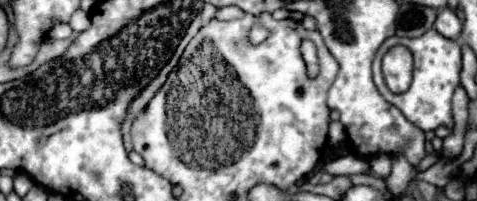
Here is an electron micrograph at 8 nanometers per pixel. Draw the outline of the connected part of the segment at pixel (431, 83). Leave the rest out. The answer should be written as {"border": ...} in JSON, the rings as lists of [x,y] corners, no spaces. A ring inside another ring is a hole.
{"border":[[[430,28],[430,32],[418,36],[418,38],[398,38],[392,36],[388,38],[376,58],[374,58],[374,84],[380,90],[380,94],[394,104],[396,108],[400,108],[400,112],[418,128],[426,130],[436,130],[438,126],[454,126],[452,120],[452,94],[454,90],[460,86],[460,44],[456,40],[450,40],[446,36],[442,36],[440,32],[436,32],[434,28]],[[392,46],[406,46],[412,56],[414,56],[414,76],[412,76],[412,84],[406,92],[402,94],[394,94],[386,88],[384,78],[382,78],[382,56],[392,48]]]}

